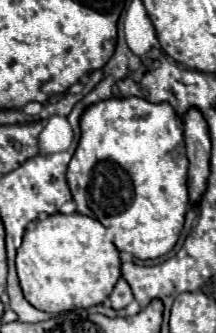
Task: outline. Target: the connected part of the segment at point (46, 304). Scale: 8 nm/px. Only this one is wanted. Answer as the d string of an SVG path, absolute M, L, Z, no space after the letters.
M54 213L26 229L16 255L16 269L30 305L48 313L62 313L100 305L120 279L120 255L112 233L100 221L80 213Z

